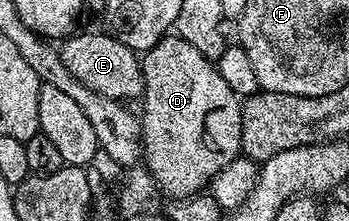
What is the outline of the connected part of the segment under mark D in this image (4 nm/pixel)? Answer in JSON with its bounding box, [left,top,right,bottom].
[141,34,241,200]

